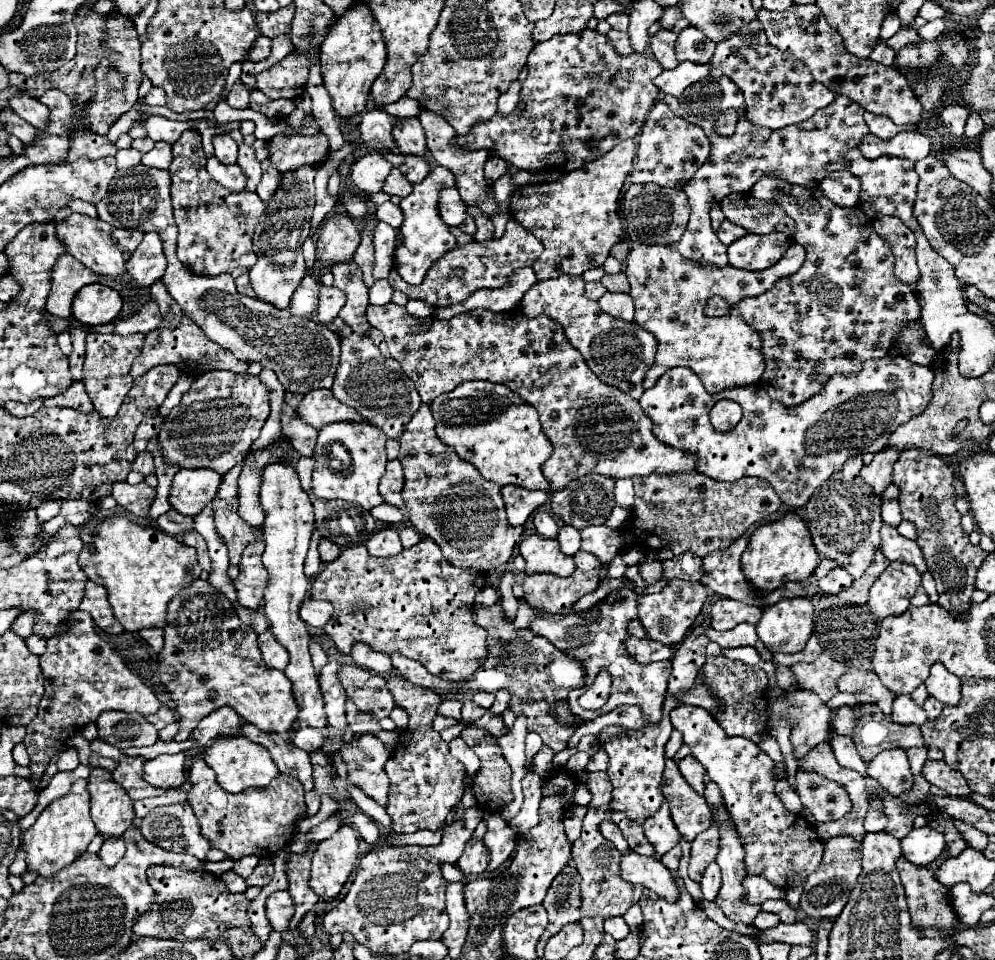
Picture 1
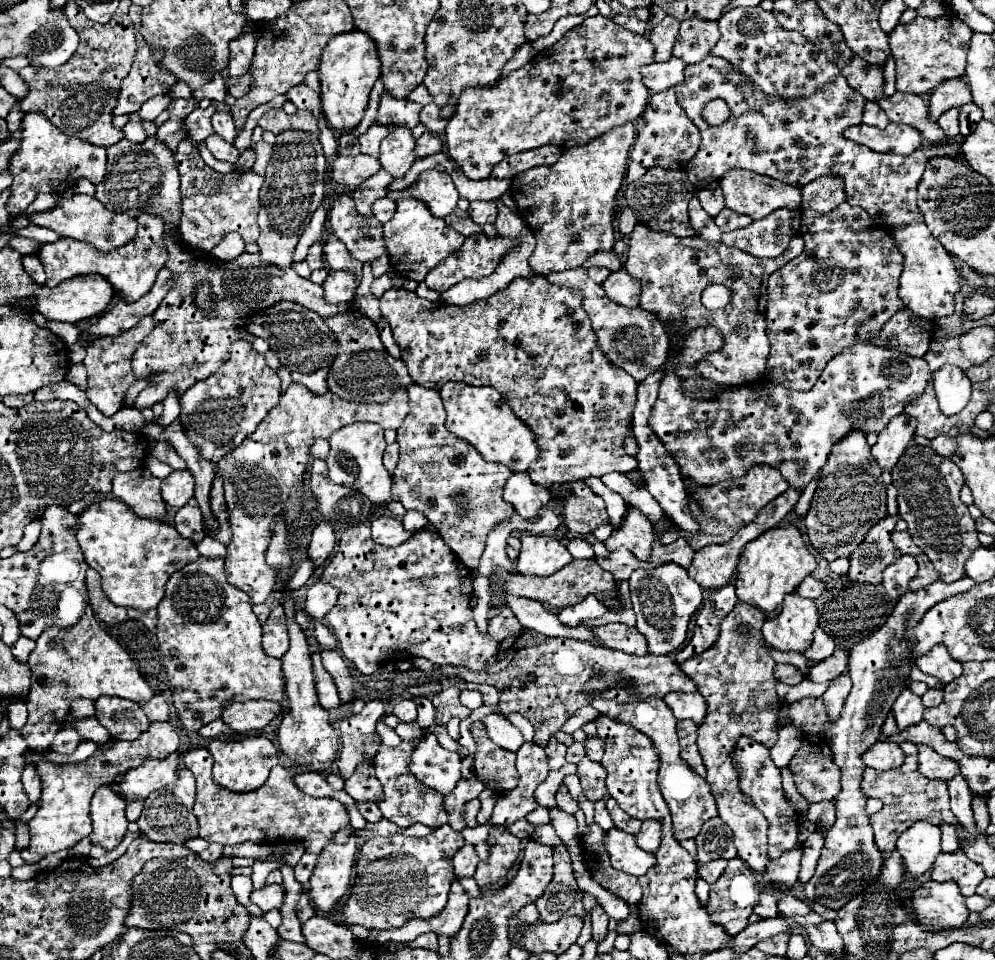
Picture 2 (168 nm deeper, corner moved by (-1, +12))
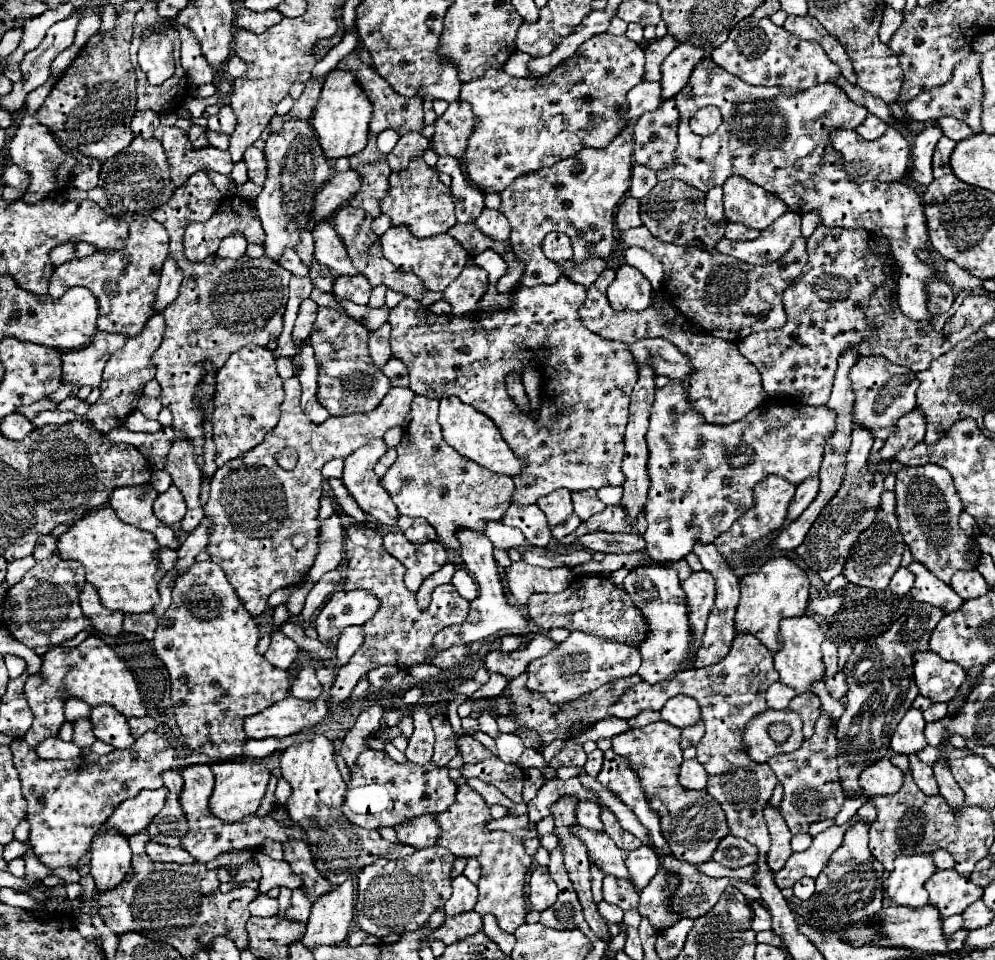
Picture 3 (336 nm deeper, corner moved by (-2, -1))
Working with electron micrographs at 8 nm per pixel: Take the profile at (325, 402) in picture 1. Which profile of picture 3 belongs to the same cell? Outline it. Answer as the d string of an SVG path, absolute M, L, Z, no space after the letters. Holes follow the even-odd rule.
M297 376L283 382L283 392L281 420L275 430L255 450L241 454L215 472L211 494L203 508L211 524L205 552L223 568L251 616L259 616L265 610L267 598L275 590L301 584L315 562L321 532L317 522L319 498L323 494L321 468L329 460L353 454L373 438L383 438L389 428L401 426L415 396L409 388L391 388L383 402L367 414L329 418L323 424L313 424L299 408ZM289 446L299 452L299 462L291 472L275 462L275 452Z

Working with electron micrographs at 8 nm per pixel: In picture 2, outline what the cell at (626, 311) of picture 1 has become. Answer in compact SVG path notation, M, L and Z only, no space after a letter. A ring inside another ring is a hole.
M618 271L612 273L604 283L602 283L606 295L624 307L636 307L638 305L638 281L634 281L634 277L630 277L626 271Z

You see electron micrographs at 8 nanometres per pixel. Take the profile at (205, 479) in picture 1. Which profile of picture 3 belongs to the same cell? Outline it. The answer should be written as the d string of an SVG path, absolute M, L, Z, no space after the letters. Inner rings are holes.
M171 486L165 494L159 494L159 498L153 504L153 510L161 518L161 522L165 522L167 526L173 526L183 520L187 508L185 508L185 500L179 488Z

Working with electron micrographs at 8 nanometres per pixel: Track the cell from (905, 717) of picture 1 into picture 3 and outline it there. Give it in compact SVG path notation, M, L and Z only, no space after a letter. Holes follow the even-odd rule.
M915 708L907 710L907 714L899 722L899 726L891 738L891 750L895 754L907 754L907 756L921 752L927 746L923 730L925 730L923 714Z

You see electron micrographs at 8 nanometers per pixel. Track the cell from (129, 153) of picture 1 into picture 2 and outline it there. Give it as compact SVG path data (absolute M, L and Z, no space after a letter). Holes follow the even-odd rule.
M132 115L132 119L124 125L124 137L128 139L128 141L132 141L132 143L140 143L140 141L146 141L146 133L144 133L144 129L142 129L142 125L140 125L140 117L138 115Z

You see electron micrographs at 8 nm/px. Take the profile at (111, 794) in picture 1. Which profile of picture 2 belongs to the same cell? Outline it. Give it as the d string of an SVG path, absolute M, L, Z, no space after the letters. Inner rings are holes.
M102 785L92 797L92 823L94 831L90 833L92 843L100 843L108 851L114 849L126 835L126 801L114 789L114 785Z

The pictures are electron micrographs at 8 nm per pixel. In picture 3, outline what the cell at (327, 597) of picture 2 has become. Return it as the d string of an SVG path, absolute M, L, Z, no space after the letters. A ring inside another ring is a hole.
M367 590L335 592L315 618L319 640L331 640L333 636L339 636L347 626L361 626L369 622L377 610L379 598Z

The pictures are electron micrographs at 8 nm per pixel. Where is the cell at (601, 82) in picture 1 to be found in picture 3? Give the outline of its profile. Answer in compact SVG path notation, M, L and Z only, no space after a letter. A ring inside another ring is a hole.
M605 32L583 42L571 60L575 64L561 64L551 74L547 74L547 78L539 78L539 82L533 82L533 78L513 78L503 70L491 68L485 72L485 76L461 86L461 100L469 102L475 116L479 118L463 158L473 184L491 192L501 192L515 178L537 172L545 166L553 166L563 158L571 158L581 148L607 146L627 124L621 118L627 112L625 96L643 80L645 54L641 46L627 40L625 36L611 36Z

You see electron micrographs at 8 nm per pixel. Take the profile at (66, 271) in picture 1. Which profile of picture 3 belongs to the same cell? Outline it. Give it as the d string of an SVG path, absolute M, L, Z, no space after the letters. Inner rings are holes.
M141 218L129 222L127 246L117 252L97 250L87 258L77 258L75 262L65 262L55 268L49 282L49 296L61 298L73 286L89 288L99 300L99 330L111 334L123 334L133 338L143 332L147 320L155 314L153 302L157 298L159 272L169 254L169 236L159 222L153 218Z

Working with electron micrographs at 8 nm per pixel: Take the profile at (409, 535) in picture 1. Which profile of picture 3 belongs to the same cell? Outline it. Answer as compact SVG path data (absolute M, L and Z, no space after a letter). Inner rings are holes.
M417 518L415 524L403 532L407 536L407 540L411 540L413 544L423 544L423 542L431 542L437 538L433 526L425 520L425 518Z

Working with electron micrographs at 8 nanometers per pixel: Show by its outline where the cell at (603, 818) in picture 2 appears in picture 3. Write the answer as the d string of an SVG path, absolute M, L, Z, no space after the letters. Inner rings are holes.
M585 800L585 802L579 802L577 808L575 808L575 818L577 818L577 824L583 826L583 828L591 828L591 830L603 830L603 822L599 822L599 814L601 814L601 806L597 802L591 802L591 800Z

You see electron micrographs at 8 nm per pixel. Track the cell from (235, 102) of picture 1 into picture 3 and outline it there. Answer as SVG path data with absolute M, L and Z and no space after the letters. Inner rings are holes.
M231 56L229 58L229 62L227 62L227 72L231 74L231 78L239 78L239 76L243 76L243 72L245 72L245 62L239 58L239 56Z

